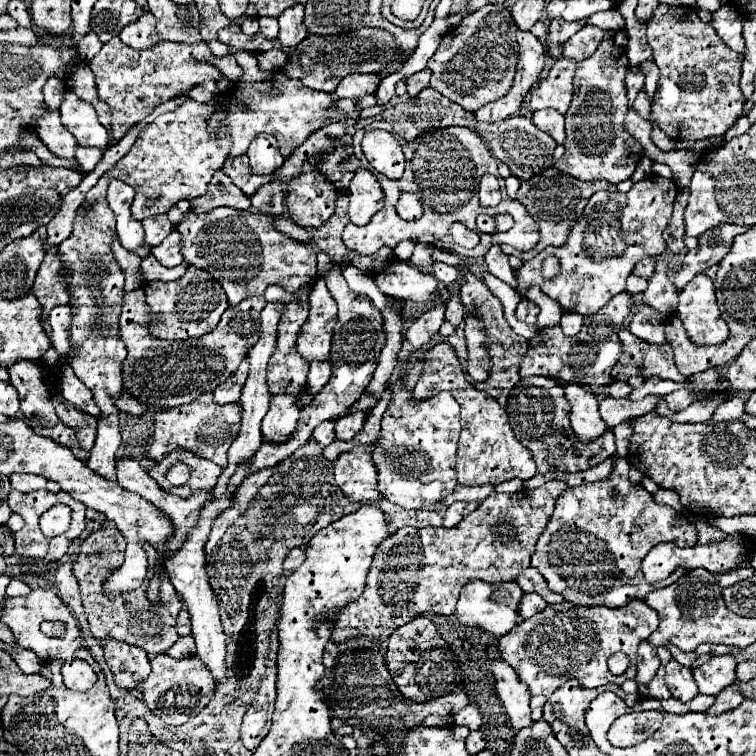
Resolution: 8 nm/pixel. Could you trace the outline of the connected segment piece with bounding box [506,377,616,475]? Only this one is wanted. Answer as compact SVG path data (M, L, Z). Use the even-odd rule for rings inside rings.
M546 377L520 379L510 391L506 411L508 411L510 427L516 439L524 447L528 447L536 463L536 469L542 475L548 471L570 471L570 473L586 471L616 455L614 435L610 431L604 433L604 437L600 437L600 441L594 441L592 445L580 445L580 441L576 441L576 435L572 433L572 427L568 421L570 403L558 381L552 381Z

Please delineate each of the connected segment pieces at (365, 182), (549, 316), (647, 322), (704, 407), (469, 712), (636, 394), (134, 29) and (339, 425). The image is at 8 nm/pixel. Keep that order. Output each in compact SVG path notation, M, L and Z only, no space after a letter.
M358 169L354 173L354 179L350 181L348 195L350 195L348 215L350 215L350 221L356 225L366 225L372 219L372 215L378 209L382 209L384 195L382 195L380 183L366 169Z
M538 285L530 287L524 295L540 307L540 329L552 327L552 325L558 325L560 323L562 307L554 299L550 299L546 293L542 293Z
M646 305L640 307L632 315L628 329L630 329L632 335L636 335L642 341L648 341L648 343L654 343L654 345L666 343L664 317L656 309L652 309L652 307L646 307Z
M700 399L696 403L692 403L686 411L680 411L680 413L672 413L668 411L668 407L664 405L664 401L660 403L660 407L656 407L656 413L668 417L670 421L678 421L678 423L688 423L688 421L708 421L714 411L718 407L718 401L716 399Z
M468 705L468 707L464 707L460 713L454 715L454 723L456 723L456 725L464 725L464 727L468 727L470 731L476 731L476 729L480 729L480 725L482 725L482 715L478 713L478 709L476 709L474 705Z
M652 377L652 379L648 379L642 387L634 389L628 399L630 399L630 401L638 401L638 399L644 399L646 395L662 395L662 397L664 397L664 395L676 391L676 389L680 389L678 383L674 383L674 381L662 381L662 379L658 379L658 377Z
M146 13L144 17L140 17L140 21L126 25L120 33L120 39L124 45L128 45L136 51L156 45L160 39L156 33L156 19L152 17L152 13Z
M356 411L352 415L346 415L346 417L338 419L336 425L334 425L336 439L342 439L342 441L354 439L354 435L362 429L362 425L364 425L364 411Z

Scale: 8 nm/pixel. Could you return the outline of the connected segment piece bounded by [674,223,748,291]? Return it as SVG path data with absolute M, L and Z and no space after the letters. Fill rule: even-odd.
M716 225L712 229L708 229L708 233L702 233L698 237L698 247L688 251L688 255L684 257L682 269L674 275L674 287L678 291L682 291L686 287L686 283L696 277L698 273L706 271L712 265L718 265L724 255L730 251L732 241L738 233L744 233L748 227L746 225Z

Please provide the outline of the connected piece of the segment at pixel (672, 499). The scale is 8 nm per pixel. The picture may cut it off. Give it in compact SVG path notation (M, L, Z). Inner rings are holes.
M658 489L654 495L654 501L656 503L662 503L662 505L668 505L676 511L682 511L682 505L680 505L680 499L678 499L678 493L676 491L668 491L668 489Z

